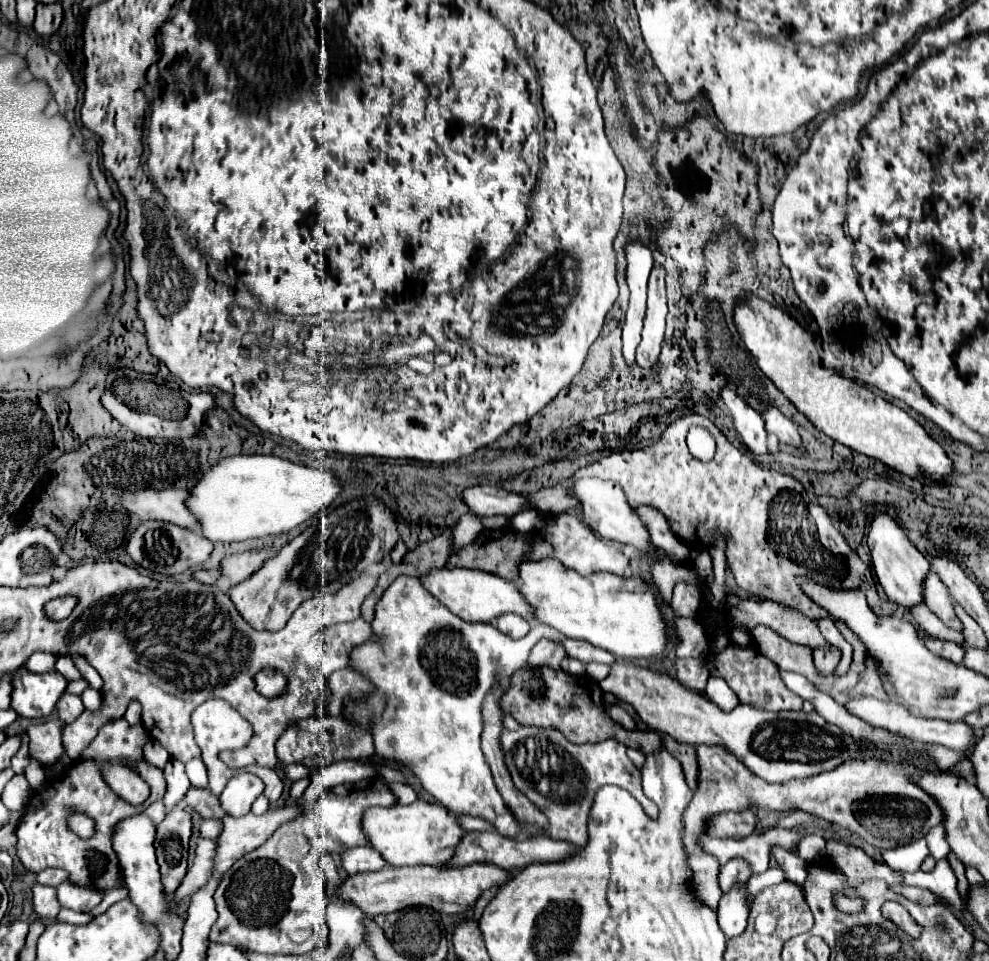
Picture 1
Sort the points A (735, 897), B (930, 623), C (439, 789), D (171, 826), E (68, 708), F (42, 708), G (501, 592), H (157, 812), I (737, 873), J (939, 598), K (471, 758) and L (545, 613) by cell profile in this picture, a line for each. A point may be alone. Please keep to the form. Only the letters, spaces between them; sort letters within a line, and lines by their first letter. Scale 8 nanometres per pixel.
A
B
C K
D
E
F
G
H
I
J
L

